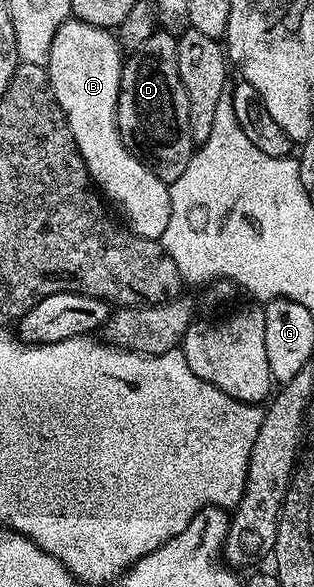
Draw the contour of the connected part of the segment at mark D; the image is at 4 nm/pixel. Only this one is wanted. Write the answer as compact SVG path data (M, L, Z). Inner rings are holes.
M169 30L155 31L144 45L133 48L125 56L118 94L120 137L168 185L188 169L188 161L196 150L188 117L188 93L184 93L180 81L177 52L178 40Z

